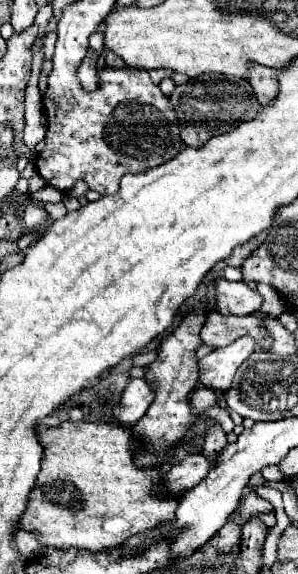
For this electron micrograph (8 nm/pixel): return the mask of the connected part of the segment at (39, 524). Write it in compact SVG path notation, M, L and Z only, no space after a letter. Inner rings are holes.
M65 421L57 427L39 425L37 427L39 441L45 449L41 471L37 475L35 489L31 491L29 507L19 521L19 529L37 533L39 541L47 547L55 549L89 549L89 551L105 551L119 547L125 539L137 533L145 533L149 529L159 527L161 523L175 521L175 507L179 495L169 493L163 487L165 465L153 467L137 467L135 465L135 449L139 447L135 435L115 423L103 421Z

